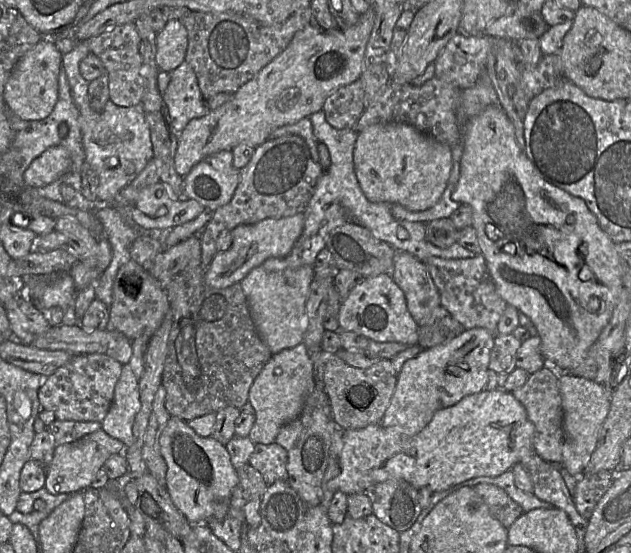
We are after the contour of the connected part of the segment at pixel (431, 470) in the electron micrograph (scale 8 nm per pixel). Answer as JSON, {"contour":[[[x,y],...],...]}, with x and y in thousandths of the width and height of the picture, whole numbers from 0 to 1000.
{"contour":[[[765,705],[735,718],[715,736],[694,741],[680,767],[659,787],[645,787],[632,772],[609,772],[604,767],[545,778],[539,825],[540,854],[532,863],[534,888],[550,895],[578,892],[596,873],[637,866],[662,886],[678,882],[697,890],[748,864],[786,863],[824,837],[826,816],[845,810],[846,785],[848,772],[837,758],[830,734],[802,705]]]}

